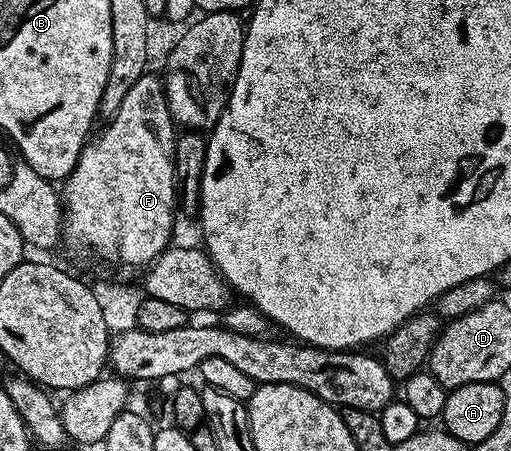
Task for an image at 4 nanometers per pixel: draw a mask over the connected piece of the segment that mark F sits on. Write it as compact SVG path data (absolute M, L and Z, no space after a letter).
M147 73L128 89L128 94L124 97L124 102L120 104L120 109L116 109L114 115L109 116L106 128L102 132L95 134L87 142L86 147L80 153L78 164L74 166L74 172L65 179L65 189L61 192L61 200L64 204L64 218L62 220L62 234L65 242L70 242L72 246L79 247L82 251L91 251L98 259L107 259L110 263L123 263L126 267L145 268L163 250L171 246L170 234L174 231L174 211L176 215L176 200L174 198L174 140L176 138L176 124L170 115L170 110L166 104L166 89L161 78L158 79L153 73Z

